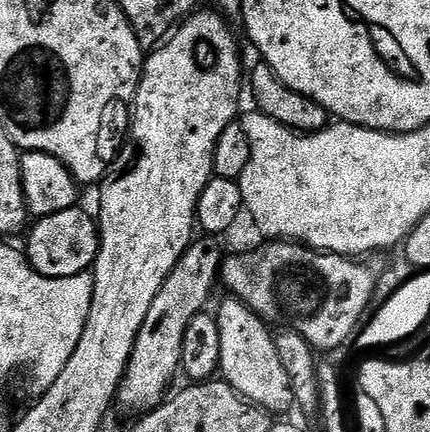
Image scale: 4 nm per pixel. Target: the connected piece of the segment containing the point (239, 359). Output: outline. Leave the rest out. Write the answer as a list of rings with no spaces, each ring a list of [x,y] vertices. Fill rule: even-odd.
[[[232,296],[226,299],[215,310],[219,328],[220,377],[245,401],[260,406],[270,415],[278,416],[288,406],[292,407],[294,400],[287,372],[283,372],[283,364],[279,364],[279,352],[273,343],[274,335],[269,334],[267,323],[241,299]]]

